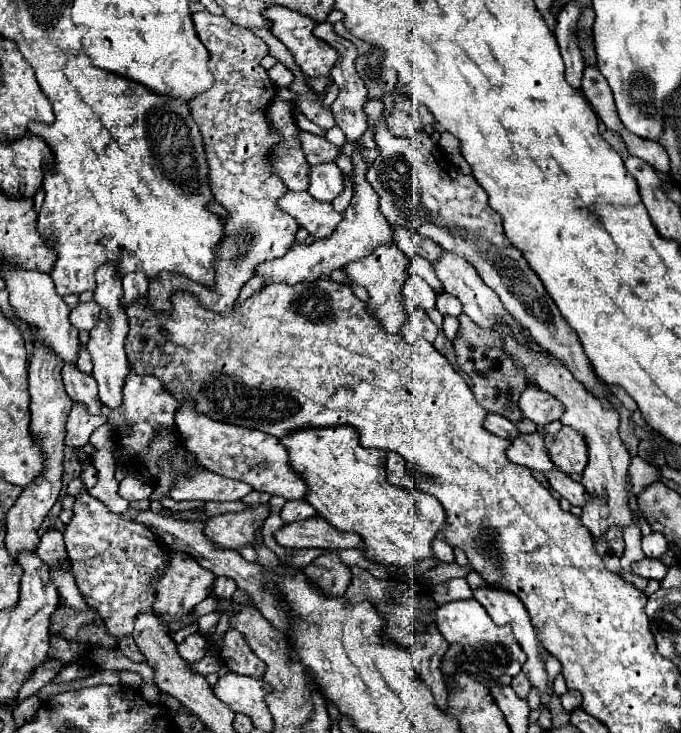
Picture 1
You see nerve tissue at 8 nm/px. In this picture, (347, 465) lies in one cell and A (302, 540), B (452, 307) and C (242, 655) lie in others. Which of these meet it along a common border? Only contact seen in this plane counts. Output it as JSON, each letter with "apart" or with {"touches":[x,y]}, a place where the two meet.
{"A":{"touches":[340,529]},"B":"apart","C":"apart"}

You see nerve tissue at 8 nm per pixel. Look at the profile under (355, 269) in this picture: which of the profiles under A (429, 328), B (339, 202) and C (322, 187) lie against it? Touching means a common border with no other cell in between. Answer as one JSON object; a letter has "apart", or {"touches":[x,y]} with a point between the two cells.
{"A":{"touches":[404,322]},"B":"apart","C":"apart"}

